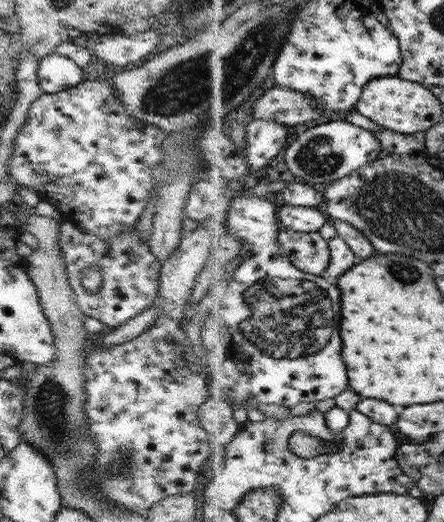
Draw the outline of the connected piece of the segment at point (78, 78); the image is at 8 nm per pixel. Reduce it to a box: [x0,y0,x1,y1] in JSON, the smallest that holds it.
[37,52,83,94]

